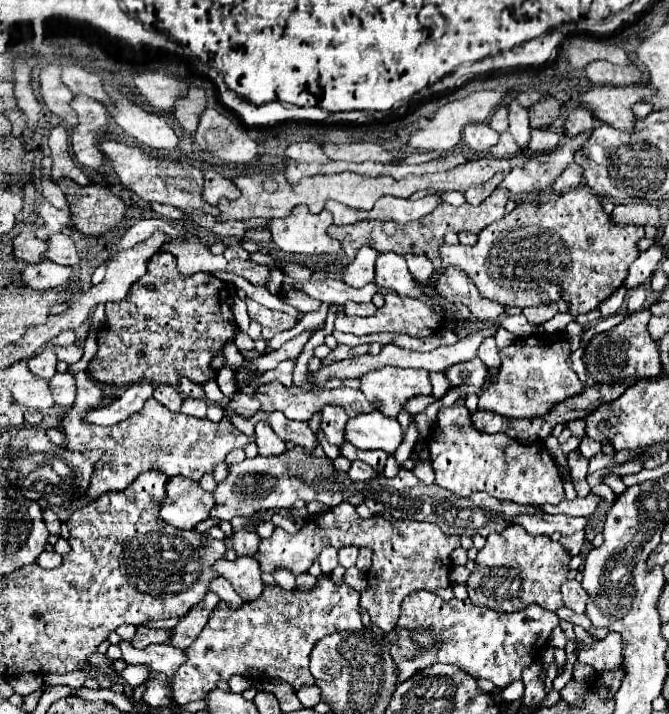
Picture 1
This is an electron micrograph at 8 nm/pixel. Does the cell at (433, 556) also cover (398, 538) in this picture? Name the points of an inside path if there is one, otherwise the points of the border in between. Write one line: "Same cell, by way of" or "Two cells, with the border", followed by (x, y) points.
Same cell, by way of (414, 544)

